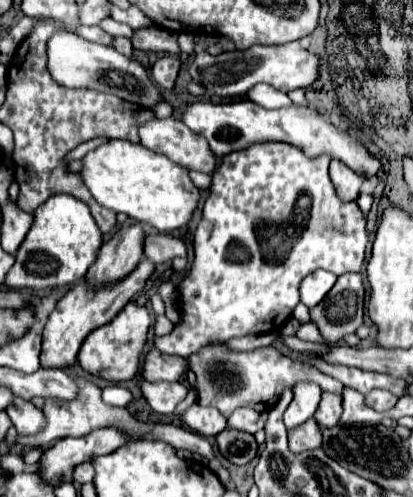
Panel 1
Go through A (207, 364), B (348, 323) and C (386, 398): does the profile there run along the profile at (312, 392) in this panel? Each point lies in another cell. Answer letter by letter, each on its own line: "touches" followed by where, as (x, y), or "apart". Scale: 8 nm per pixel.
A: touches (309, 382)
B: apart
C: apart

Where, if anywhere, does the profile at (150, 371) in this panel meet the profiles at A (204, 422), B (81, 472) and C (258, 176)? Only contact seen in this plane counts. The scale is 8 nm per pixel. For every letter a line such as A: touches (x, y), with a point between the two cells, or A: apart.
A: apart
B: apart
C: touches (170, 354)

